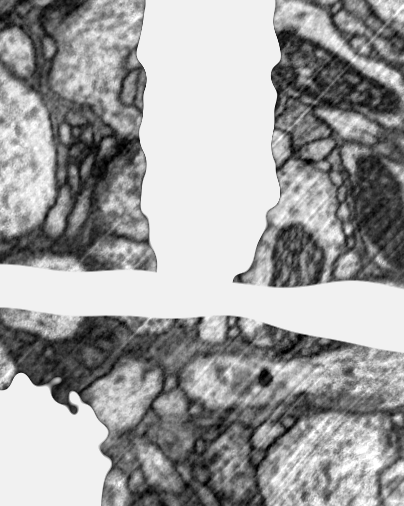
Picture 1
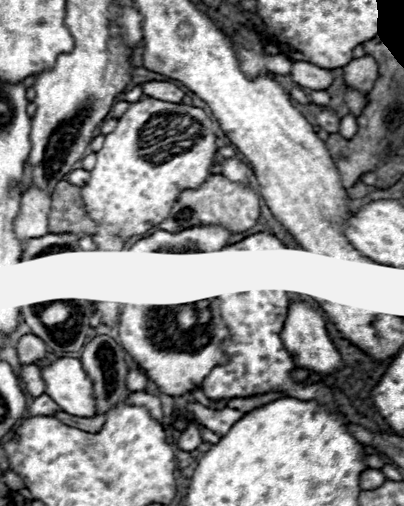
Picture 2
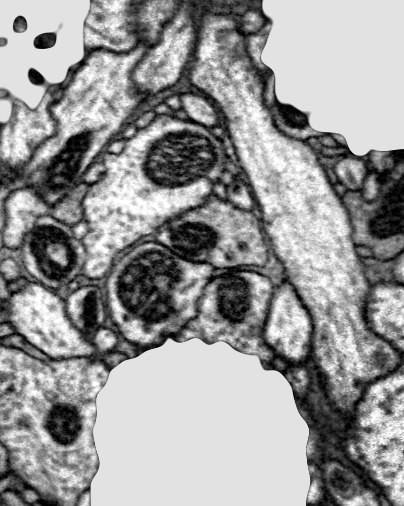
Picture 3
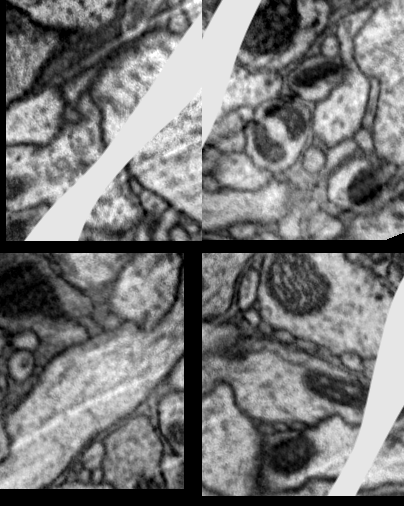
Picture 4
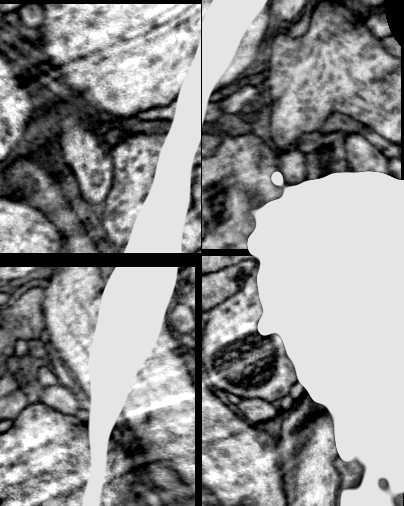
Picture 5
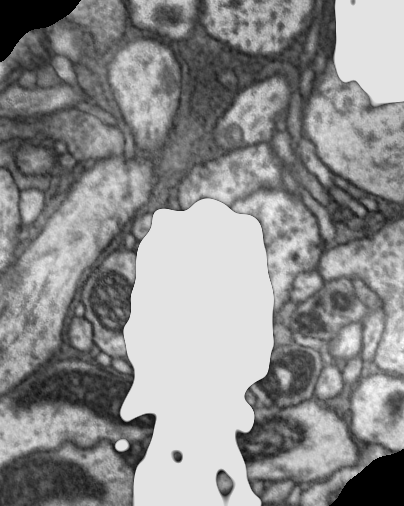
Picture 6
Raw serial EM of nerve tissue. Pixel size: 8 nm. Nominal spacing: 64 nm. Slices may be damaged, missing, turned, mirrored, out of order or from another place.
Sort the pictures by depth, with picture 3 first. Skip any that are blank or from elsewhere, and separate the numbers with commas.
3, 4, 2, 5, 6, 1

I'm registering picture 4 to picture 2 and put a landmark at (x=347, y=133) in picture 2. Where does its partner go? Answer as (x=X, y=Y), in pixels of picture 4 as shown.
(x=32, y=342)

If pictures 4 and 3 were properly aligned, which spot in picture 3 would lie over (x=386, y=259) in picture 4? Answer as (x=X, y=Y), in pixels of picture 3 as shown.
(x=174, y=245)

